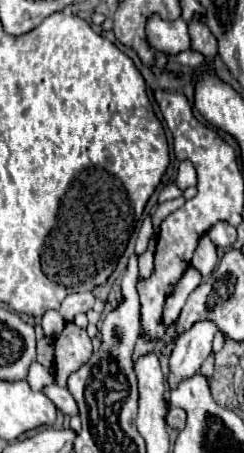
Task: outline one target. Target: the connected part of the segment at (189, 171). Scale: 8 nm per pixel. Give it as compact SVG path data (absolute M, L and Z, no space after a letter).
M183 161L183 163L179 165L179 175L177 175L175 185L177 185L179 189L187 189L189 185L195 185L195 183L197 183L197 175L195 175L193 165L191 165L189 161Z

